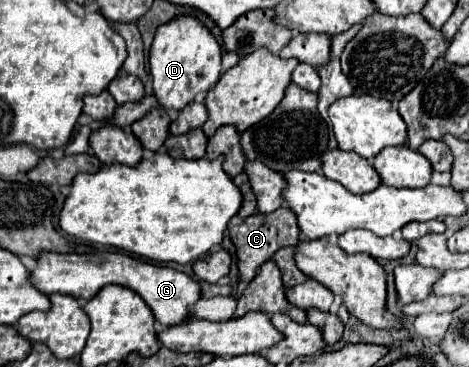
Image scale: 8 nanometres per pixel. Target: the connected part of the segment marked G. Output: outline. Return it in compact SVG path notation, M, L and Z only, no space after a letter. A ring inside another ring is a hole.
M42 252L36 258L36 268L30 270L32 286L44 294L68 294L78 300L92 300L104 286L118 284L130 288L150 306L154 320L162 326L174 326L190 318L188 306L200 298L200 286L194 278L186 276L168 266L138 260L120 252L100 252L100 254L56 254Z

